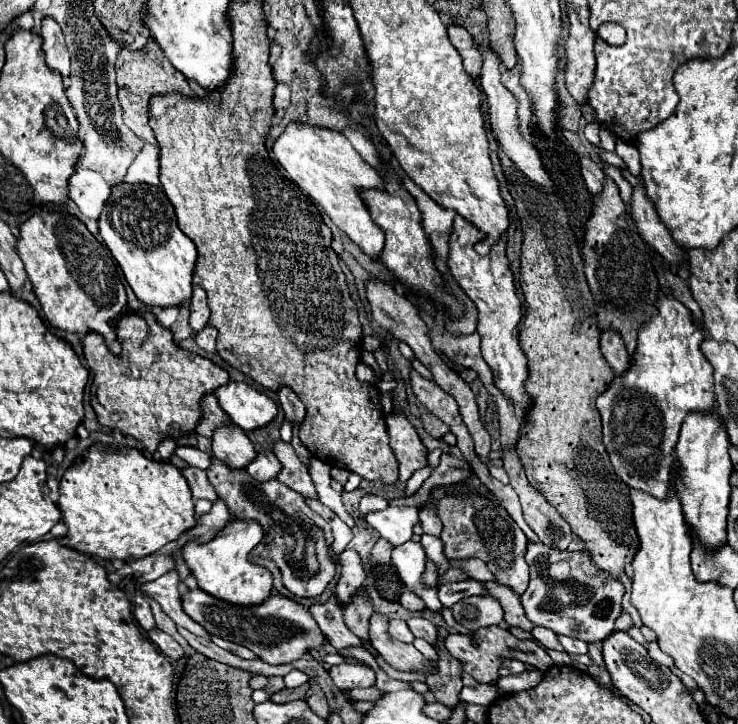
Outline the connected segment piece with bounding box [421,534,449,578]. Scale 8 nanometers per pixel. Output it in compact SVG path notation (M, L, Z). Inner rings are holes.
M421 536L421 546L427 550L427 558L437 566L437 578L449 570L449 560L443 556L443 542L435 536Z

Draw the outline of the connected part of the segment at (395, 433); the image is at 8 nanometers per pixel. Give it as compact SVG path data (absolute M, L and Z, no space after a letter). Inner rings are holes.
M401 412L389 414L385 422L391 438L391 450L399 466L399 479L407 482L415 471L427 466L427 450L421 444L415 428Z

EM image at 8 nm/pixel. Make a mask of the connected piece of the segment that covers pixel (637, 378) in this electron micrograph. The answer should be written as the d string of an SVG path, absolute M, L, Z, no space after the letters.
M663 296L659 300L659 314L639 330L637 354L631 360L631 368L625 376L615 376L607 392L597 398L597 408L603 418L603 444L611 458L615 474L631 488L643 490L659 500L665 500L671 492L673 450L679 438L681 424L691 410L709 412L717 406L713 388L713 370L701 352L705 332L695 328L691 312L675 298Z

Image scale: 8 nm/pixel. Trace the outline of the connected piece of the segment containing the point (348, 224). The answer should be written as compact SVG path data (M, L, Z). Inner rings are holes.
M291 122L275 140L273 152L279 164L287 170L289 180L297 184L313 202L323 206L333 224L339 226L355 244L359 244L365 254L377 258L385 236L383 230L379 230L379 226L371 220L365 204L357 196L357 186L359 182L369 182L369 188L381 188L381 176L357 154L349 140L331 128Z

